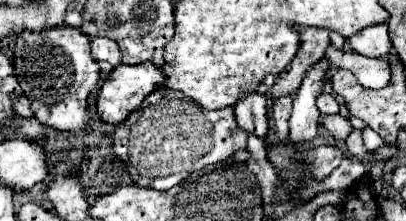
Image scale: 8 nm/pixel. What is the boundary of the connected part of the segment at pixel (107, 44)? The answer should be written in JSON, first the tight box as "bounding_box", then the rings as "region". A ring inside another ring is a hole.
{"bounding_box":[90,38,120,66],"region":[[[90,38],[90,48],[92,48],[92,58],[94,60],[106,60],[112,66],[120,64],[120,50],[118,44],[110,38]]]}

